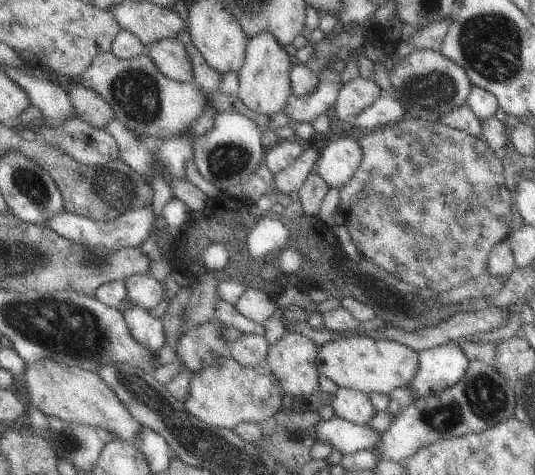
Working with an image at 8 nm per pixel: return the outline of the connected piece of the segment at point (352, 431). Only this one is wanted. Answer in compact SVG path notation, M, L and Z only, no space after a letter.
M334 416L332 419L320 418L313 427L313 436L318 443L330 443L334 451L350 455L360 450L368 450L376 455L382 434L368 424L358 425Z

